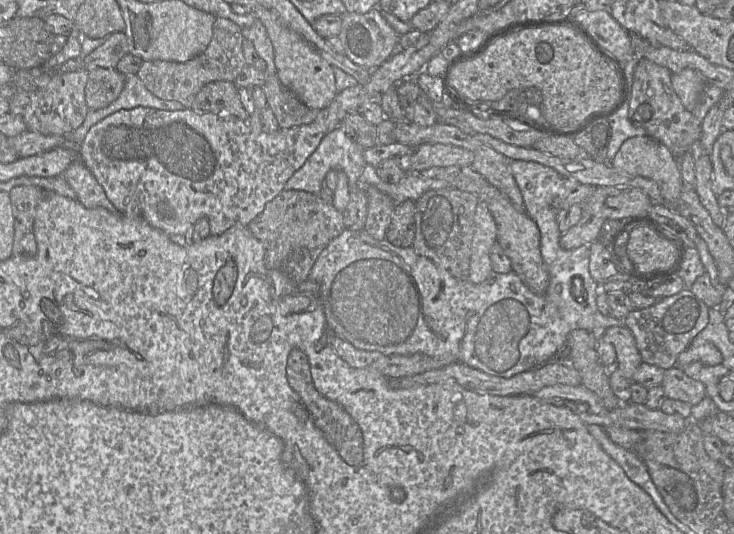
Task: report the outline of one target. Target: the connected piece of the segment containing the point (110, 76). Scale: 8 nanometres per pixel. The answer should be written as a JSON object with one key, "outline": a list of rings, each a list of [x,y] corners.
{"outline":[[[104,67],[87,72],[85,100],[89,109],[104,108],[119,97],[124,88],[125,75],[114,68]]]}

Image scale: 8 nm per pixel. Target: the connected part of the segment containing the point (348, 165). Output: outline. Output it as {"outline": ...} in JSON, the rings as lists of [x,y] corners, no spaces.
{"outline":[[[340,124],[332,132],[326,134],[314,152],[306,159],[304,164],[294,172],[286,182],[284,189],[301,190],[318,194],[322,188],[322,182],[330,170],[341,170],[346,173],[349,181],[349,193],[354,187],[362,187],[359,177],[363,172],[366,162],[363,157],[363,149],[355,143],[346,133],[343,124]]]}

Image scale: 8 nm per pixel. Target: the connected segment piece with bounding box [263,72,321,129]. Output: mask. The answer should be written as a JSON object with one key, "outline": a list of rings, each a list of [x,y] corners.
{"outline":[[[276,72],[265,73],[263,89],[268,106],[282,129],[310,124],[321,111],[309,108],[301,102],[293,92],[280,82]]]}

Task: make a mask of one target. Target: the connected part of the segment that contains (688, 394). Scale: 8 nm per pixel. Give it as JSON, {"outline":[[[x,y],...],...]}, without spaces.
{"outline":[[[679,367],[665,370],[661,387],[665,396],[694,406],[706,397],[705,386],[687,376]]]}

